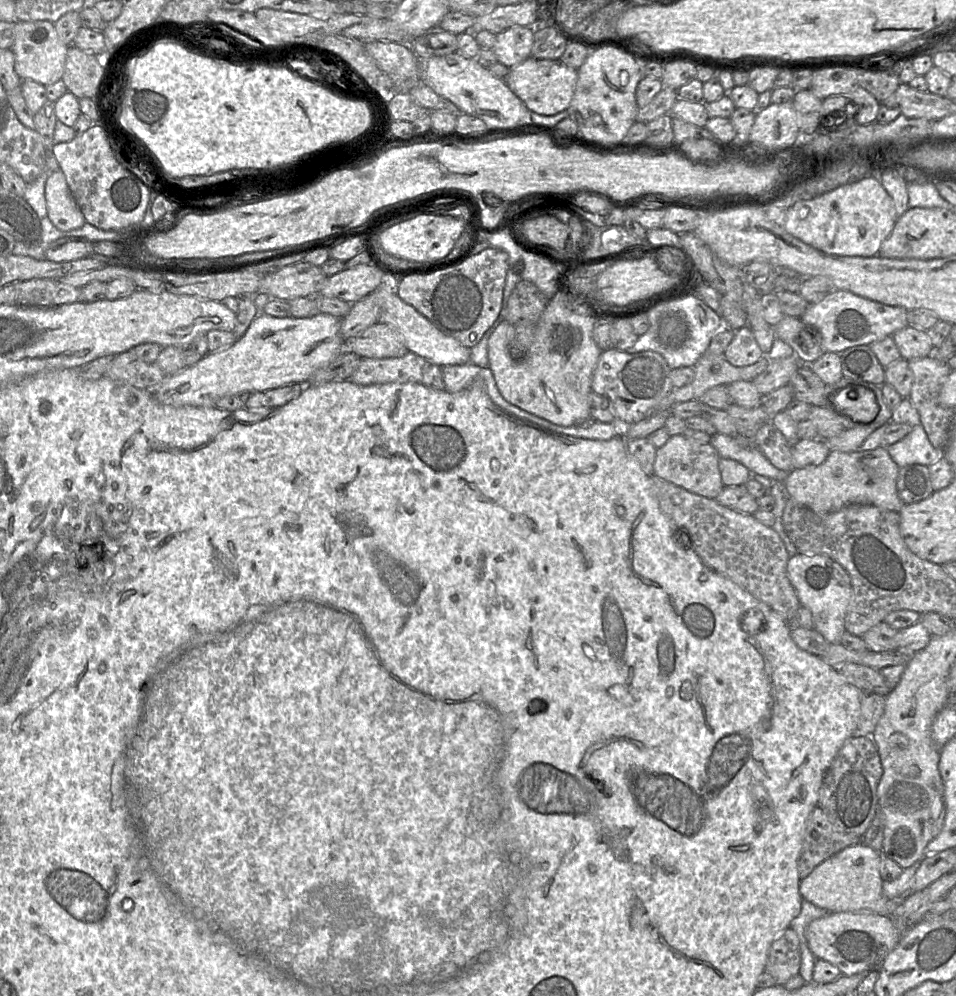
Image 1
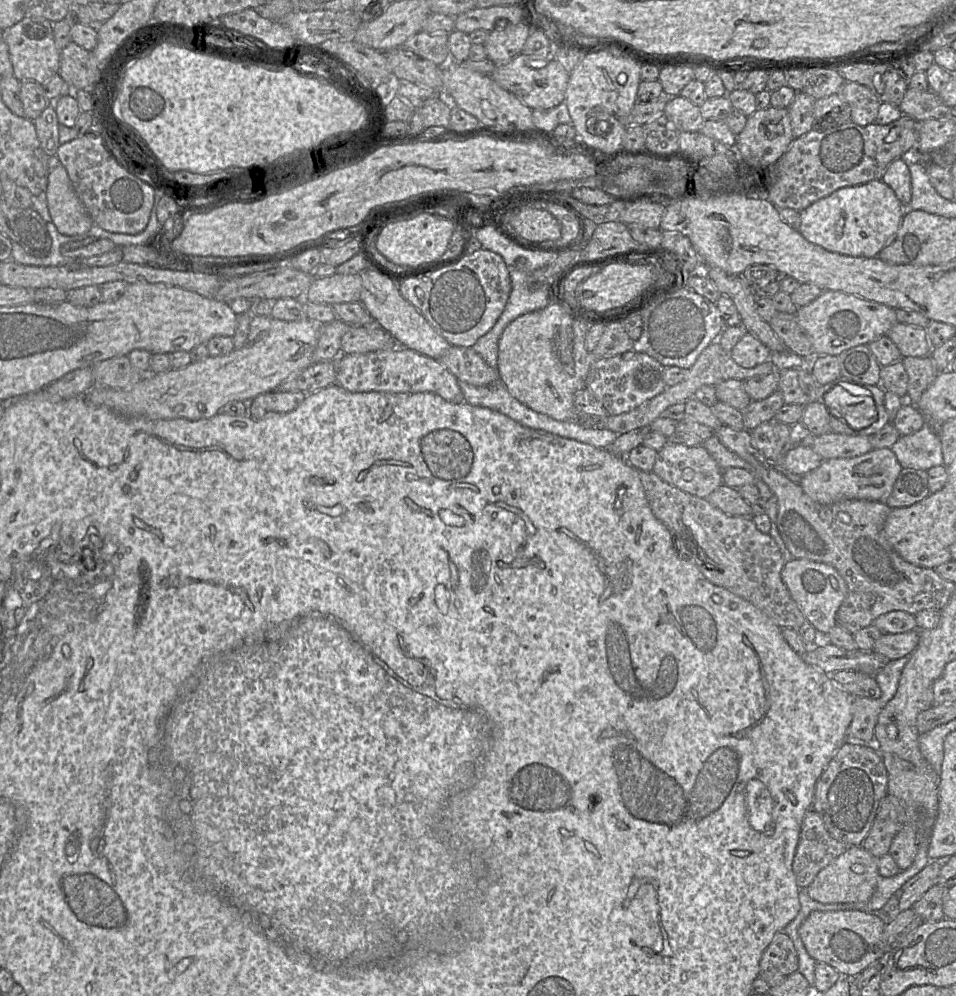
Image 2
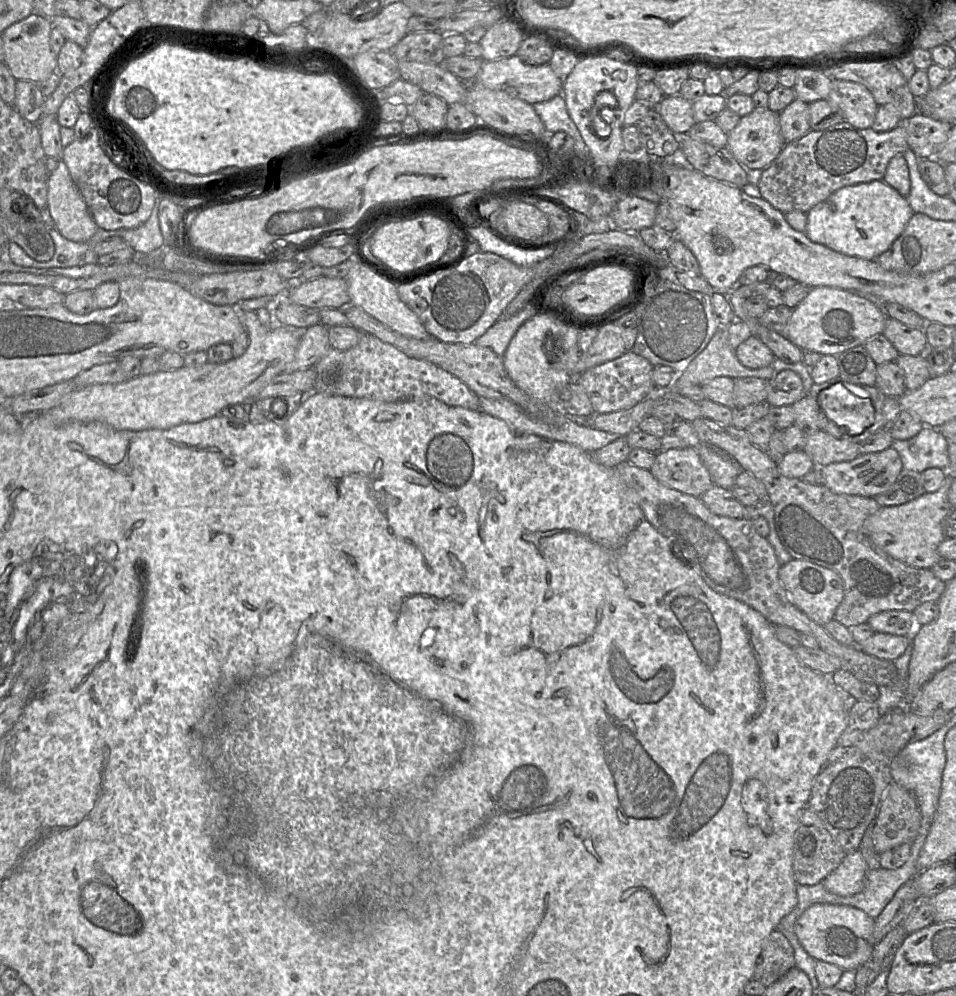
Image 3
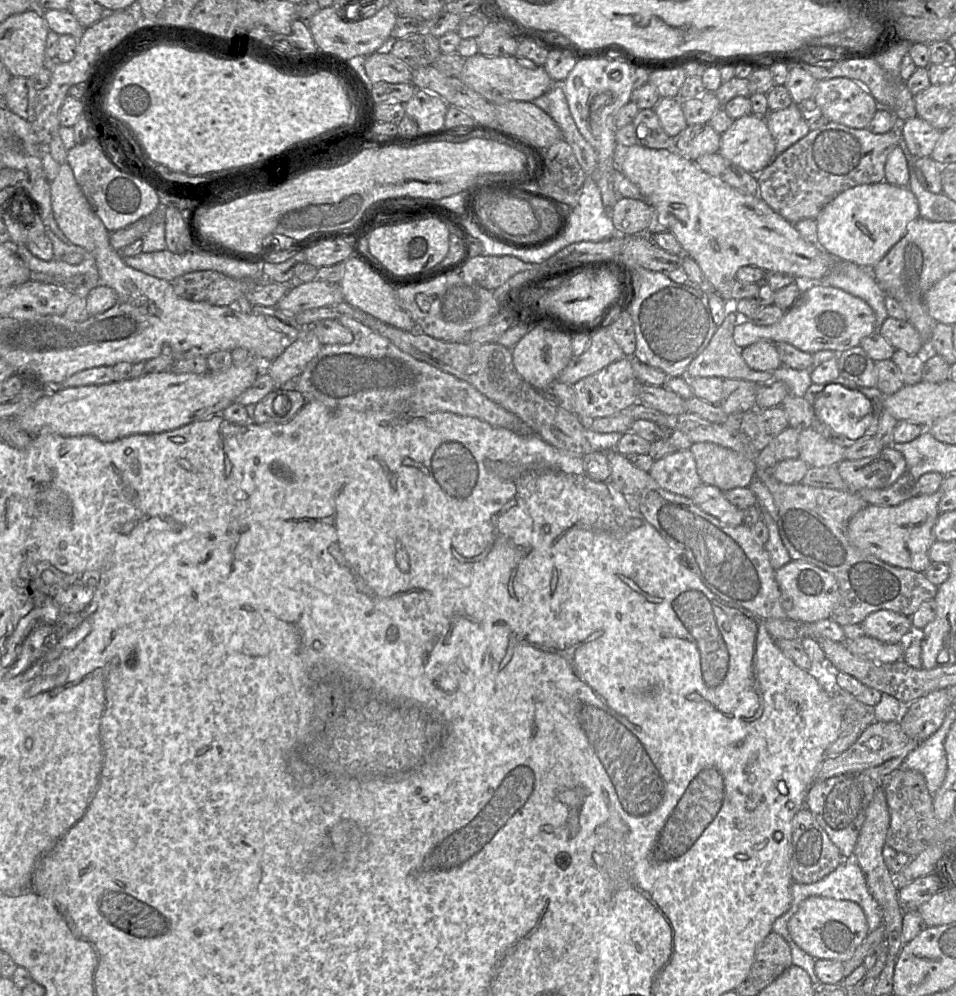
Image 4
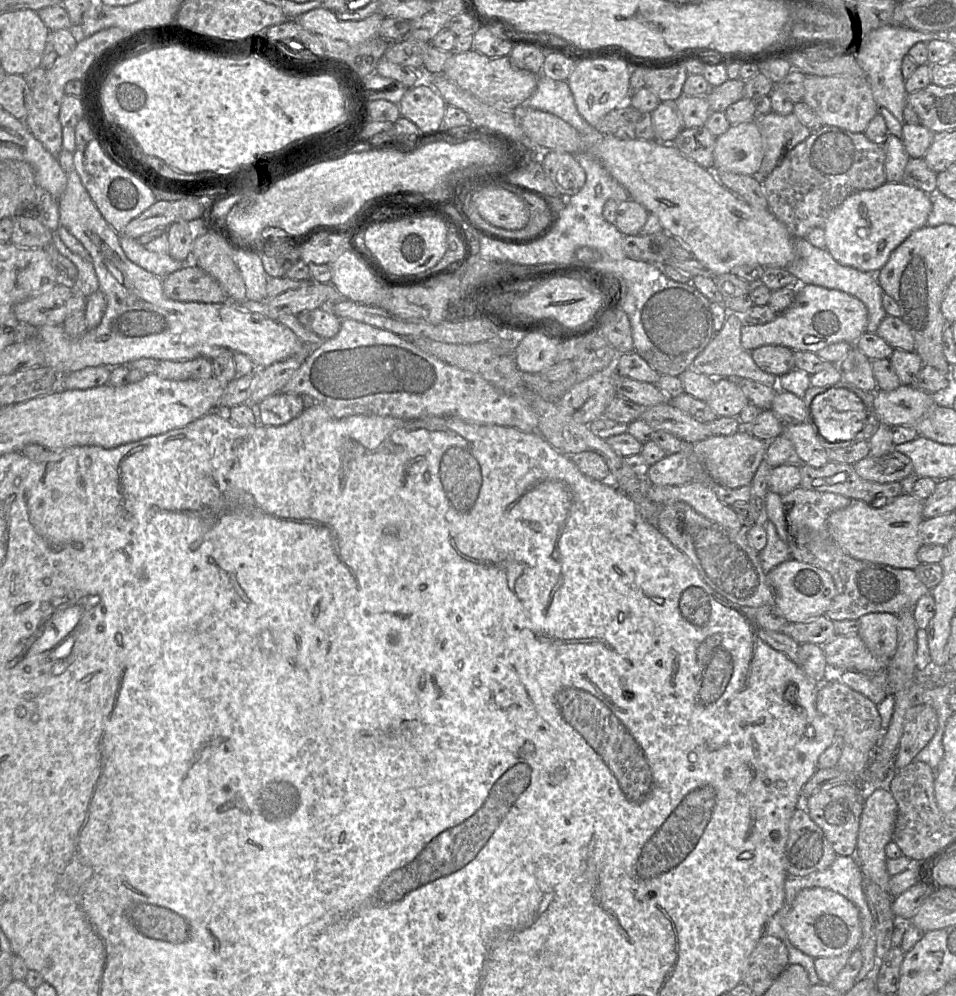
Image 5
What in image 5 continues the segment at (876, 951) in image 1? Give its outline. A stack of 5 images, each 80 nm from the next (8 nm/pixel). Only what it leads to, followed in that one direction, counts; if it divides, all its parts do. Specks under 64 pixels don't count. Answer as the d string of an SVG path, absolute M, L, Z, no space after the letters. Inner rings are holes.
M825 888L801 890L783 920L790 943L813 959L833 957L852 952L861 939L861 925L857 907L841 894Z

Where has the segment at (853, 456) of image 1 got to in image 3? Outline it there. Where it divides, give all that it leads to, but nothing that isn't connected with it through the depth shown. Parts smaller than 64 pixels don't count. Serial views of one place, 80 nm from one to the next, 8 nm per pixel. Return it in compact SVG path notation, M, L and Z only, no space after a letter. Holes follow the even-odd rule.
M891 446L881 452L861 454L851 461L831 463L822 467L822 485L835 494L874 498L888 491L903 469L898 452Z

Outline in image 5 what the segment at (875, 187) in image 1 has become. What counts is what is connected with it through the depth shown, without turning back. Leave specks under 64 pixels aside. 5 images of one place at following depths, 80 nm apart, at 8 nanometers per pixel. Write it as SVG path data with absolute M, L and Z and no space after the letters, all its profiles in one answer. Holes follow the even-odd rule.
M885 182L878 188L856 191L845 198L828 216L823 230L826 250L840 264L867 273L877 273L890 254L915 230L927 225L932 210L930 195L903 182Z

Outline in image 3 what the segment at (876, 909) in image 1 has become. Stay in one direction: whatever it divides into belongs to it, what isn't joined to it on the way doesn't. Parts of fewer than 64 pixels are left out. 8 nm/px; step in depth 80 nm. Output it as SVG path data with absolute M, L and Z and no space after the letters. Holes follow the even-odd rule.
M859 850L847 853L840 865L828 874L821 883L824 888L839 896L860 893L866 886L868 865Z

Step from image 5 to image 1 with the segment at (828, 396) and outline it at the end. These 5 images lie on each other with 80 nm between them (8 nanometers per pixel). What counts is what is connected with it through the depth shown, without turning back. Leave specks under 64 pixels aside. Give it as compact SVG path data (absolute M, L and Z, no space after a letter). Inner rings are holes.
M848 386L832 397L837 413L854 423L868 424L879 414L880 408L874 392L862 386Z

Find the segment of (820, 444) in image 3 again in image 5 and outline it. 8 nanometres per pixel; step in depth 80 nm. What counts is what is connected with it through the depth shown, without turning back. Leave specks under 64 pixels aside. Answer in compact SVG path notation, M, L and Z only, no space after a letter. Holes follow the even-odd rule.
M808 421L785 425L782 434L793 443L800 463L820 468L830 461L828 449L821 443Z

